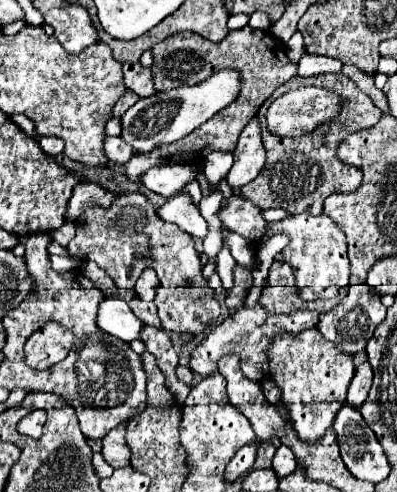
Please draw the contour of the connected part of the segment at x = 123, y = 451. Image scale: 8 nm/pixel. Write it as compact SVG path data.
M123 421L123 425L119 425L119 429L111 429L111 433L107 433L103 437L103 457L111 463L111 467L125 467L129 465L129 445L125 441L125 429L127 429L129 421Z

